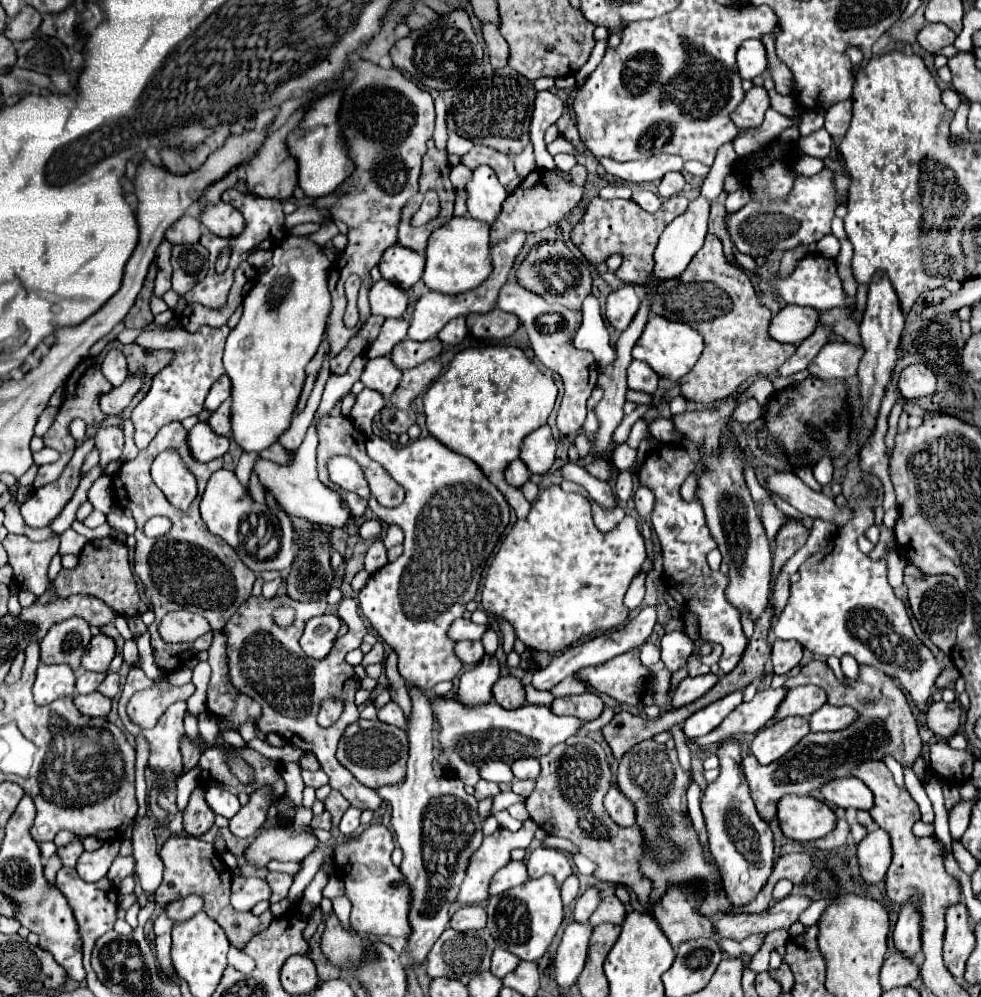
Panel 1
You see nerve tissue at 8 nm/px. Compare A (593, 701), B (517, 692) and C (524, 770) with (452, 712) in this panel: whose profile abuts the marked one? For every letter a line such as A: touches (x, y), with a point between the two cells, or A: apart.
A: touches (565, 715)
B: touches (506, 708)
C: touches (523, 758)

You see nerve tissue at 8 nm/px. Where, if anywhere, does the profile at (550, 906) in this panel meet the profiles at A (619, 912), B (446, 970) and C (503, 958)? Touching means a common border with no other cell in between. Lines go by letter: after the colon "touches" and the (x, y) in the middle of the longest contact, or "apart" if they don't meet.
A: apart
B: touches (491, 936)
C: touches (509, 951)

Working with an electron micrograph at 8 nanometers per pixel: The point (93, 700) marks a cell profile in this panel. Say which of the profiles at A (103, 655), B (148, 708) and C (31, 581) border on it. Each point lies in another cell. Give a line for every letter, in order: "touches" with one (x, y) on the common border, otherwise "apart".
A: apart
B: apart
C: apart

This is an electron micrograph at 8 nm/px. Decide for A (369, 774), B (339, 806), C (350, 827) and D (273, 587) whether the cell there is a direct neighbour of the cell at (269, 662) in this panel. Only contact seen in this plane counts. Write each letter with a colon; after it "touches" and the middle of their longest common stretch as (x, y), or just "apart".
A: touches (345, 766)
B: touches (342, 796)
C: touches (356, 806)
D: touches (270, 598)

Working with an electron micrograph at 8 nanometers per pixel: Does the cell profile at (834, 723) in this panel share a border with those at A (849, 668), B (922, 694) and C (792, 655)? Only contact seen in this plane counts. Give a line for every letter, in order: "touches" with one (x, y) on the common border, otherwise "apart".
A: apart
B: apart
C: apart

